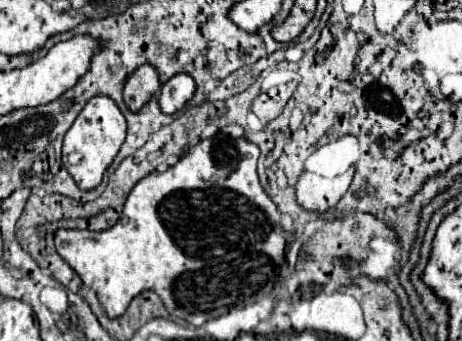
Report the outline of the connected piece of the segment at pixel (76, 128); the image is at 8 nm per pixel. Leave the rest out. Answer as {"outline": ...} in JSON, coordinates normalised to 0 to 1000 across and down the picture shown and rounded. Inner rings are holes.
{"outline":[[[210,282],[197,287],[184,317],[175,323],[175,334],[167,340],[167,352],[158,358],[158,370],[149,375],[149,387],[141,393],[141,416],[136,416],[136,481],[149,499],[149,510],[158,516],[162,540],[188,563],[201,557],[219,540],[227,499],[236,493],[236,481],[245,475],[245,463],[253,457],[266,411],[271,411],[271,346],[262,334],[262,323],[253,317],[253,305],[232,287],[232,282]],[[149,452],[175,452],[175,469],[167,481],[154,481],[145,463]]]}

